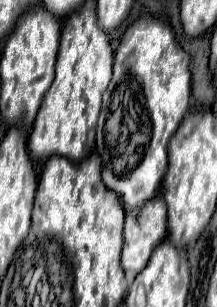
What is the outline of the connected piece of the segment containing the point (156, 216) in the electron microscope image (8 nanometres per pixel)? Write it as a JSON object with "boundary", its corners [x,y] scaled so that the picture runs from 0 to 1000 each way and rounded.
{"boundary":[[[751,642],[696,648],[677,668],[659,668],[659,687],[641,700],[604,700],[604,687],[576,707],[576,798],[567,798],[567,876],[594,896],[631,896],[687,850],[705,811],[760,779],[770,765],[770,674]]]}

